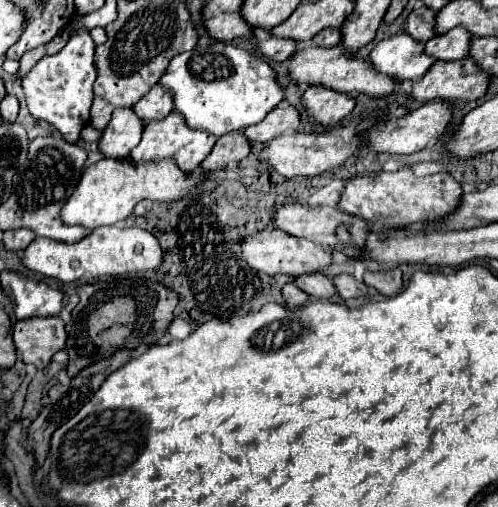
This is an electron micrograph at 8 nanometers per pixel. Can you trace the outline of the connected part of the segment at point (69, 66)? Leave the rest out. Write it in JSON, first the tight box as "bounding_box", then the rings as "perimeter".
{"bounding_box":[23,28,95,142],"perimeter":[[[79,28],[61,52],[55,56],[43,56],[37,66],[23,76],[23,90],[29,112],[55,126],[67,142],[79,142],[81,130],[89,122],[89,108],[93,100],[93,54],[95,42],[87,28]]]}

